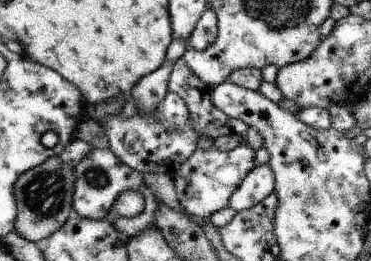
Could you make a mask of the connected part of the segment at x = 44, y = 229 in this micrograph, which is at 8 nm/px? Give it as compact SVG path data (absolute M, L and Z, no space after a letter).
M54 156L46 163L35 166L16 183L19 218L16 230L22 237L34 242L44 242L56 231L66 226L74 212L75 165L64 163L61 156Z

